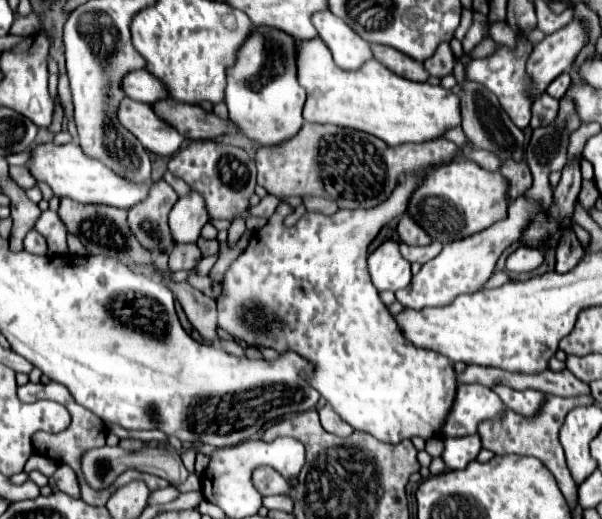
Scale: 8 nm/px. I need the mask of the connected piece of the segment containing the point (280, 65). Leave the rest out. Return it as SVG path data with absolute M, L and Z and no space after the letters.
M254 28L236 64L228 70L224 102L238 134L254 144L274 146L296 136L304 124L302 106L306 102L306 90L296 80L296 40L276 28Z

